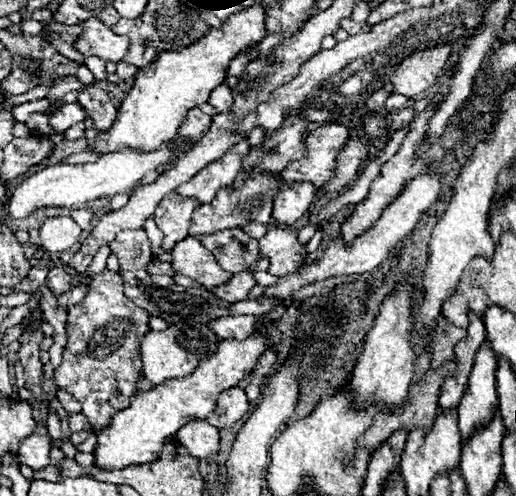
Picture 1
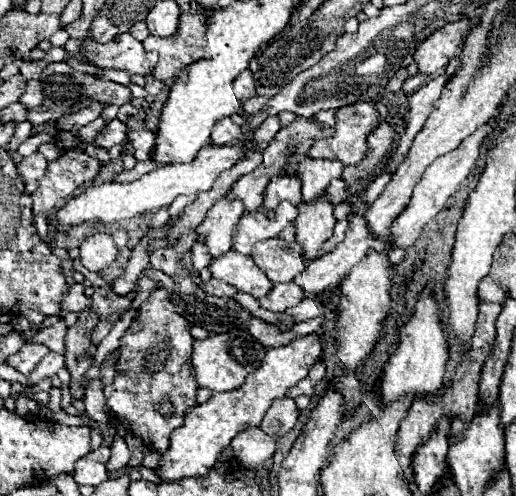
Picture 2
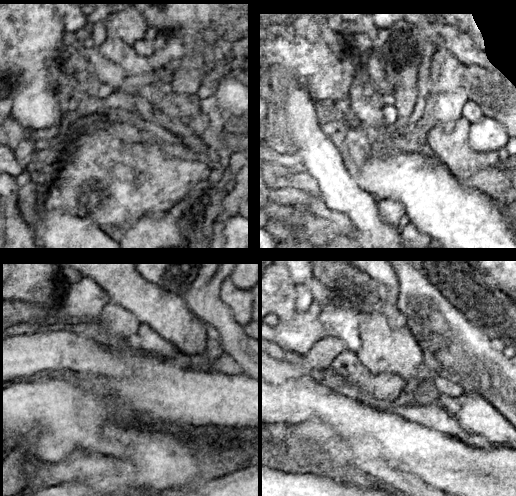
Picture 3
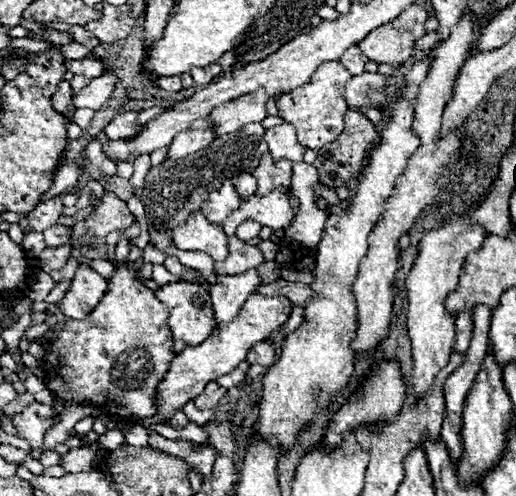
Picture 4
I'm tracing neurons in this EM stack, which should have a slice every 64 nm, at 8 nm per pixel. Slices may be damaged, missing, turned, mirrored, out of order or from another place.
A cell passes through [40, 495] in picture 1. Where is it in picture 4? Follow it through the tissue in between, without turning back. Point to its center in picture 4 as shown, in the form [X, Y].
[92, 494]

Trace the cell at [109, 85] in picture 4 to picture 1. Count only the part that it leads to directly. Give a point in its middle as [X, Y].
[60, 120]

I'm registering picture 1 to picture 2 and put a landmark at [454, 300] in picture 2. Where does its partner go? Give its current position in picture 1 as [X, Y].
[416, 326]

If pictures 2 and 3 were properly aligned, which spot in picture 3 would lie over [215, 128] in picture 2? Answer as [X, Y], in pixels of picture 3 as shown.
[390, 203]

